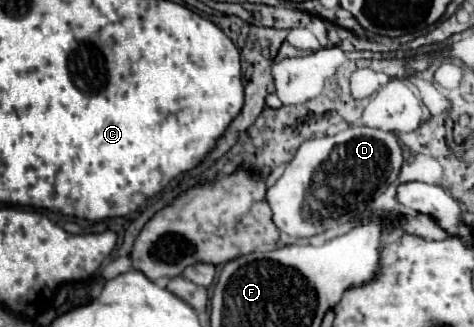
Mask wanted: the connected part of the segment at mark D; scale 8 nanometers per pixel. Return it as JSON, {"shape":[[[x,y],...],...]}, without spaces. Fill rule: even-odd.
{"shape":[[[369,126],[347,128],[335,136],[313,138],[299,146],[283,176],[267,190],[265,200],[279,232],[293,238],[311,238],[365,212],[377,192],[397,180],[403,148],[393,132]]]}

